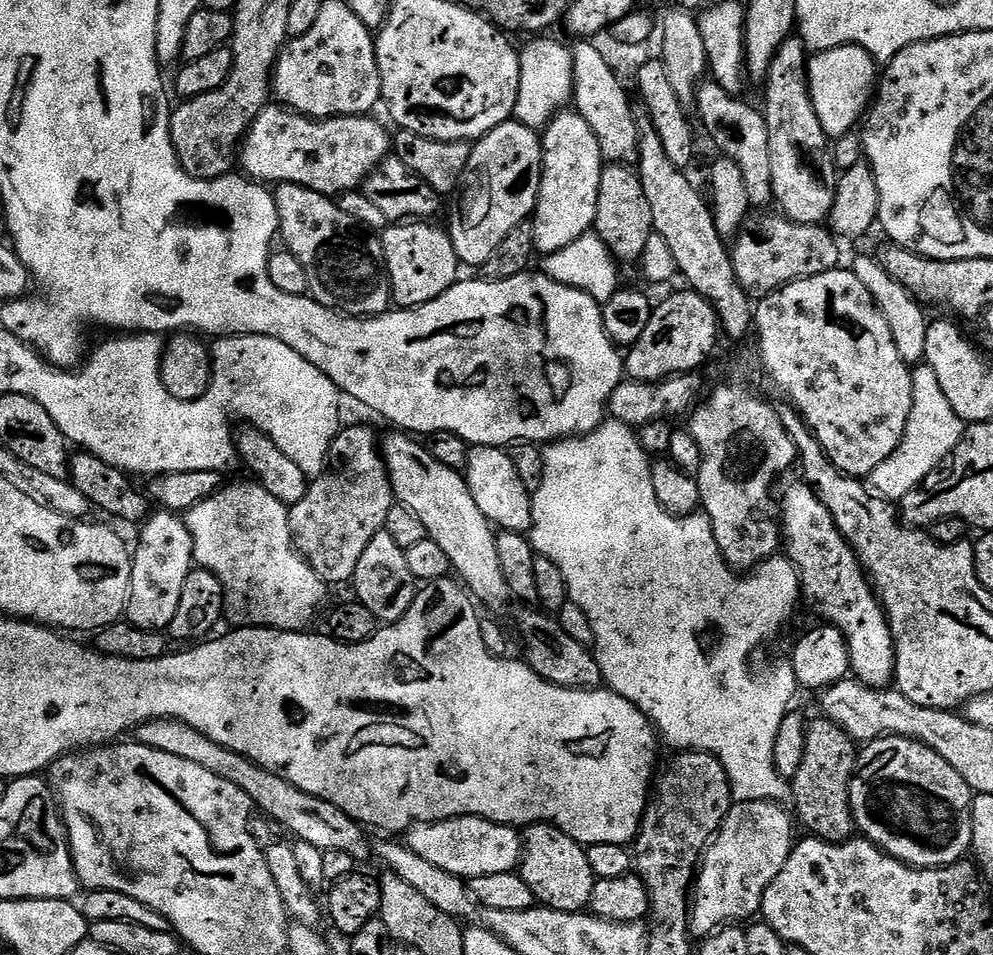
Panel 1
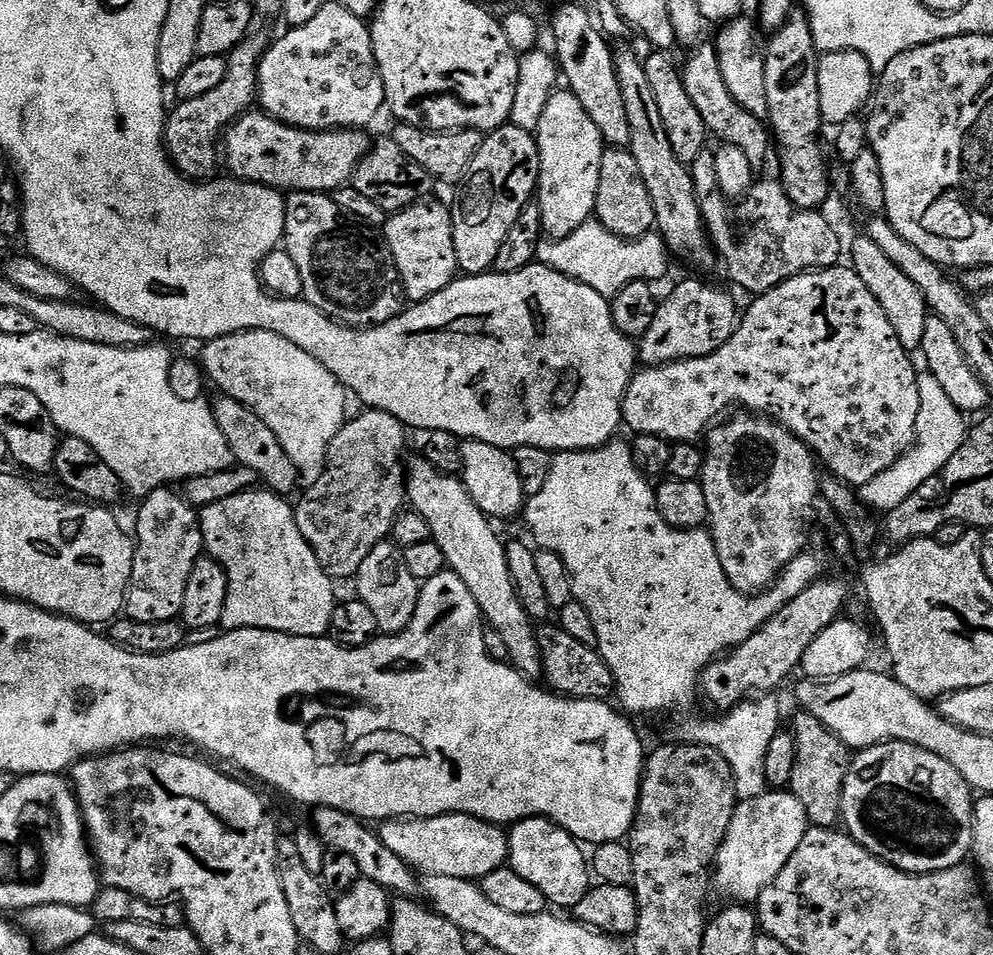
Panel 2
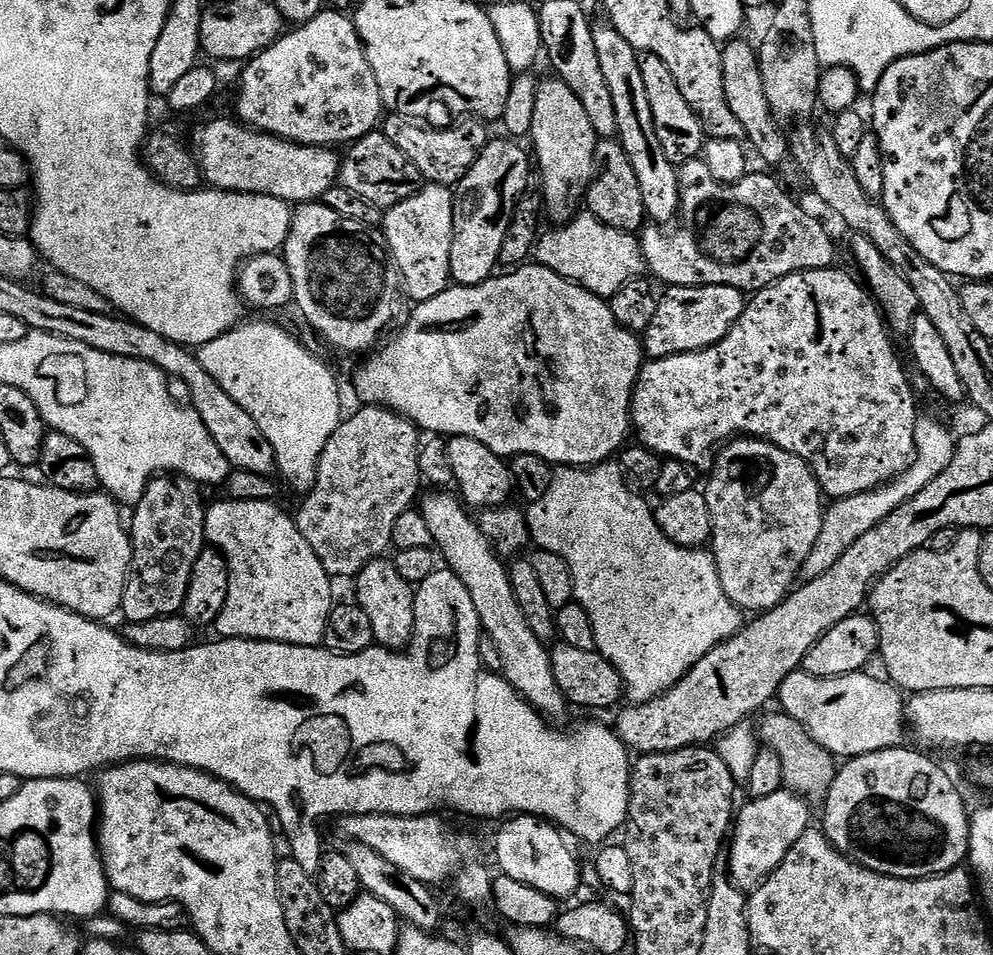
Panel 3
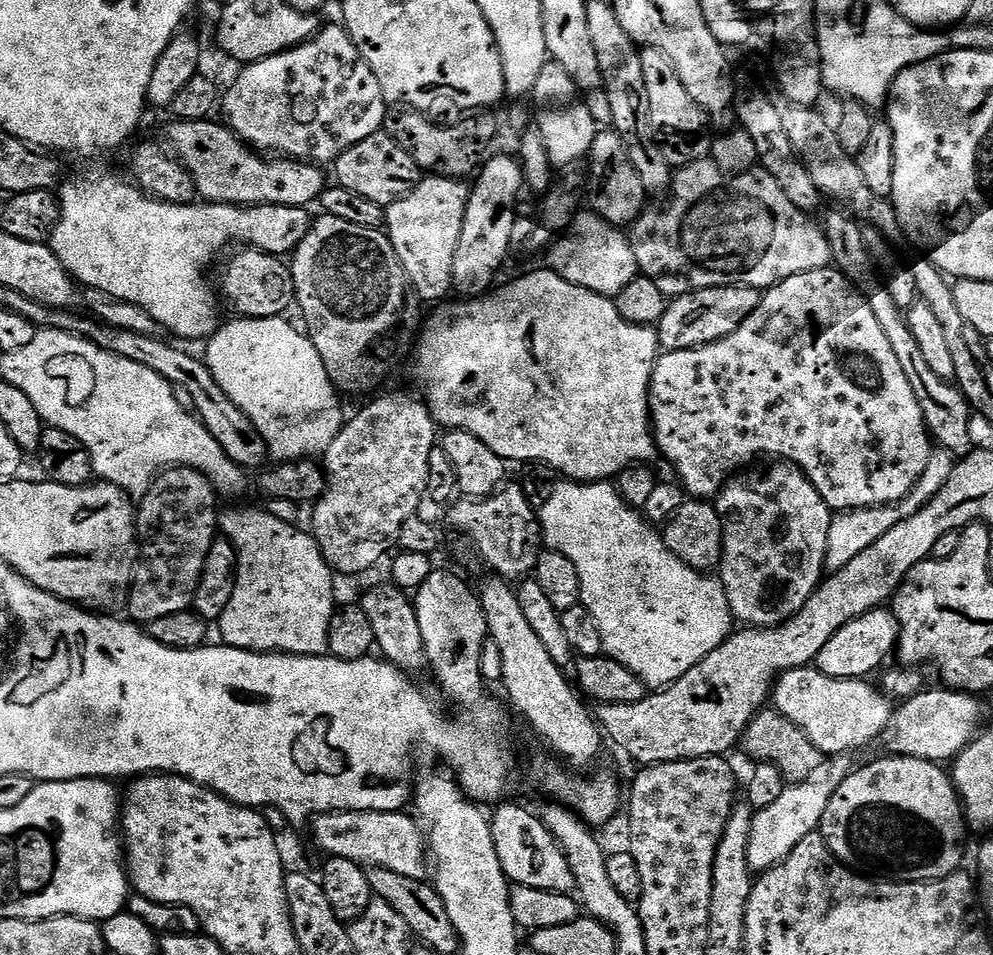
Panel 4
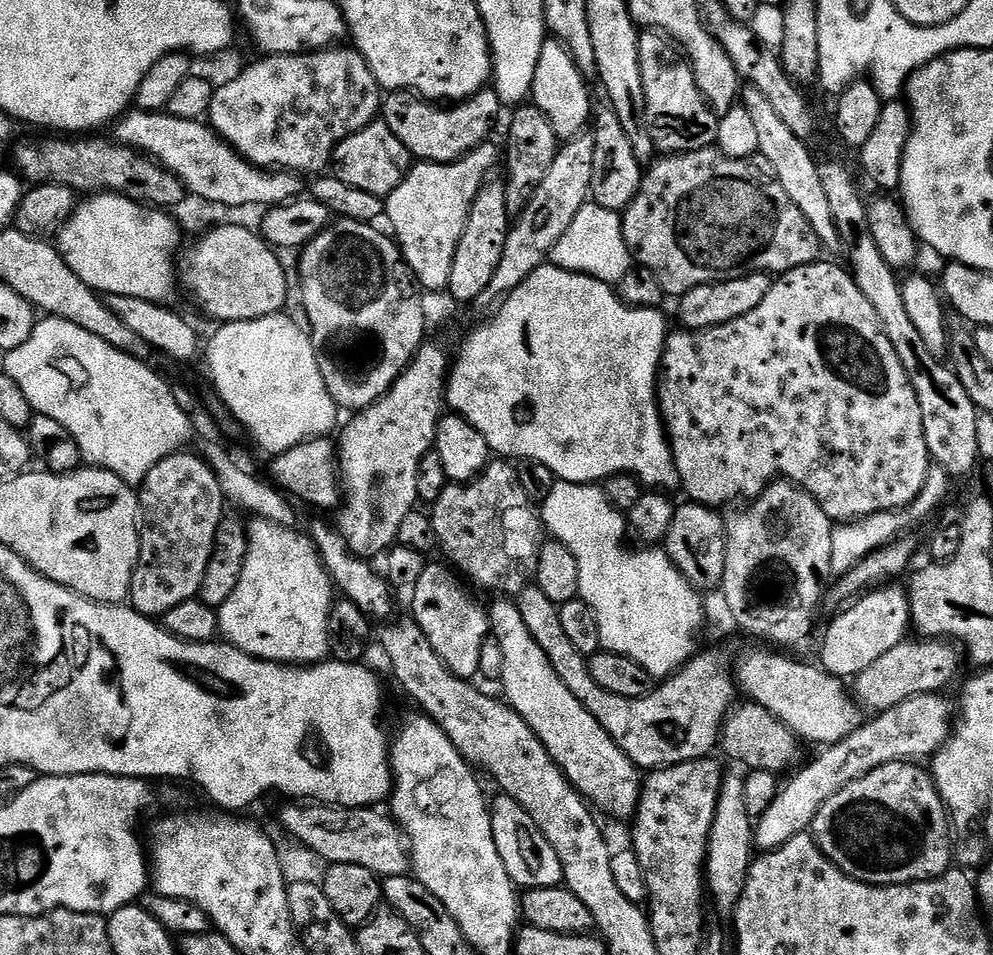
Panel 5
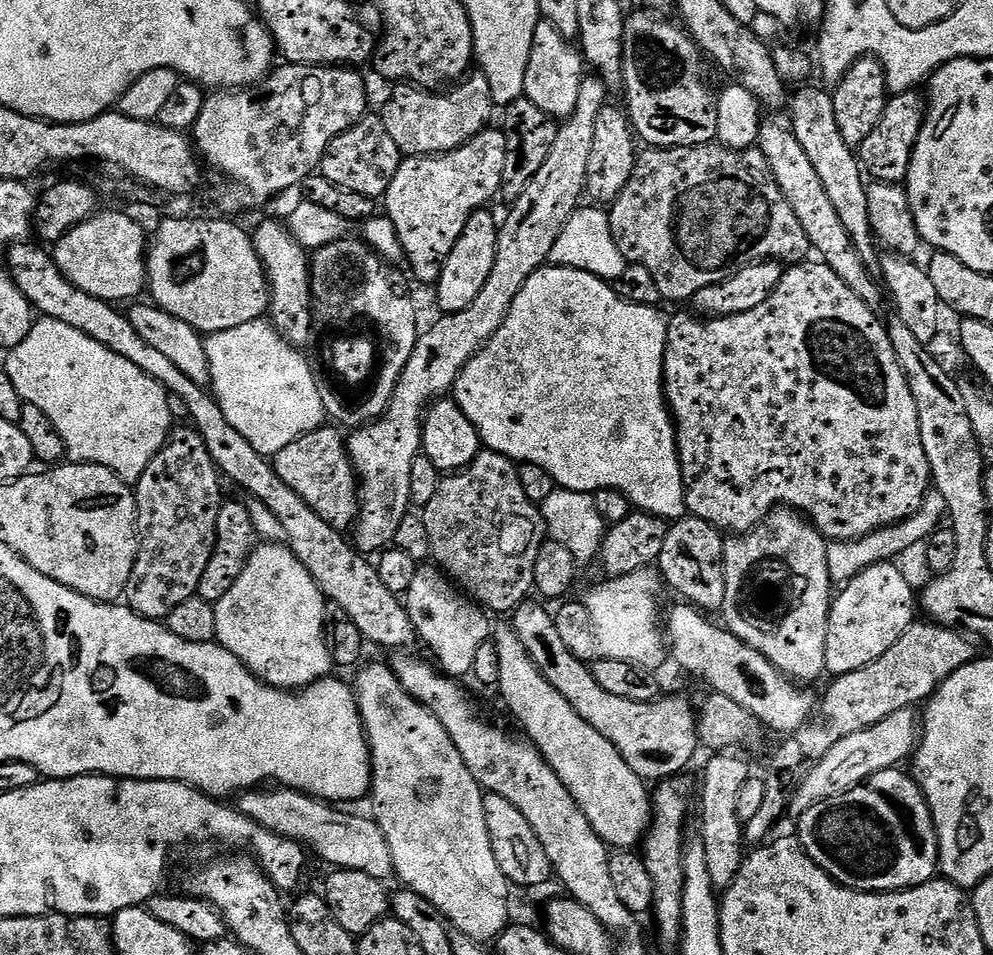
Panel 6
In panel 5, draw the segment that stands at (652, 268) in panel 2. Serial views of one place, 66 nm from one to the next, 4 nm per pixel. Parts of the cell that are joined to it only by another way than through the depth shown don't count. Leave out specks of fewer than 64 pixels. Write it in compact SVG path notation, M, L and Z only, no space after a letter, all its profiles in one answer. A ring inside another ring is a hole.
M591 202L584 204L574 222L570 222L566 234L558 238L550 257L551 263L566 272L576 272L579 276L589 276L603 284L615 286L634 267L620 221L621 217L615 212Z

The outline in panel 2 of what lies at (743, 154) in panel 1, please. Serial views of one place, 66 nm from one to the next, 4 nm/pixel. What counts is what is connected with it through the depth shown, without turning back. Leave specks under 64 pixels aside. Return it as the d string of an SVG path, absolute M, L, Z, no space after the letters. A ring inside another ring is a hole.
M701 43L689 56L692 57L689 58L688 65L682 68L682 79L686 94L690 94L690 102L694 102L694 110L702 114L702 122L715 139L716 136L720 139L721 145L742 150L742 154L746 154L753 166L760 166L768 152L770 156L769 129L749 112L742 110L734 98L730 98L730 90L726 90L726 82L722 82L716 49L711 43Z

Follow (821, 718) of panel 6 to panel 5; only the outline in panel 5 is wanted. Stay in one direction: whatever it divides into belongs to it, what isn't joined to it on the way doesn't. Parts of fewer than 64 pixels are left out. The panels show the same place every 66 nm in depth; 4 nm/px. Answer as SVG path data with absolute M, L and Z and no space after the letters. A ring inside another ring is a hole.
M905 638L901 644L894 646L894 650L882 654L882 658L866 666L866 670L851 681L851 695L861 709L869 708L869 713L879 714L898 706L898 702L906 702L906 698L940 694L955 678L960 668L961 653L951 643L940 638L912 639Z

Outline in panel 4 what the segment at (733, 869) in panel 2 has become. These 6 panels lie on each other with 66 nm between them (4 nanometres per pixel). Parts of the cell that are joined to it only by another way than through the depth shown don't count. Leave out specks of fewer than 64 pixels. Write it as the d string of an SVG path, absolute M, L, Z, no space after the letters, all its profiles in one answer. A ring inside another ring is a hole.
M848 754L825 759L824 764L818 766L818 770L814 770L808 780L785 787L783 794L771 806L759 809L753 815L748 851L753 873L763 874L774 865L782 863L794 850L794 846L798 846L798 842L806 838L806 834L819 829L822 814L826 814L826 806L834 790L838 790L838 786L842 786L844 779L854 770L852 759Z

